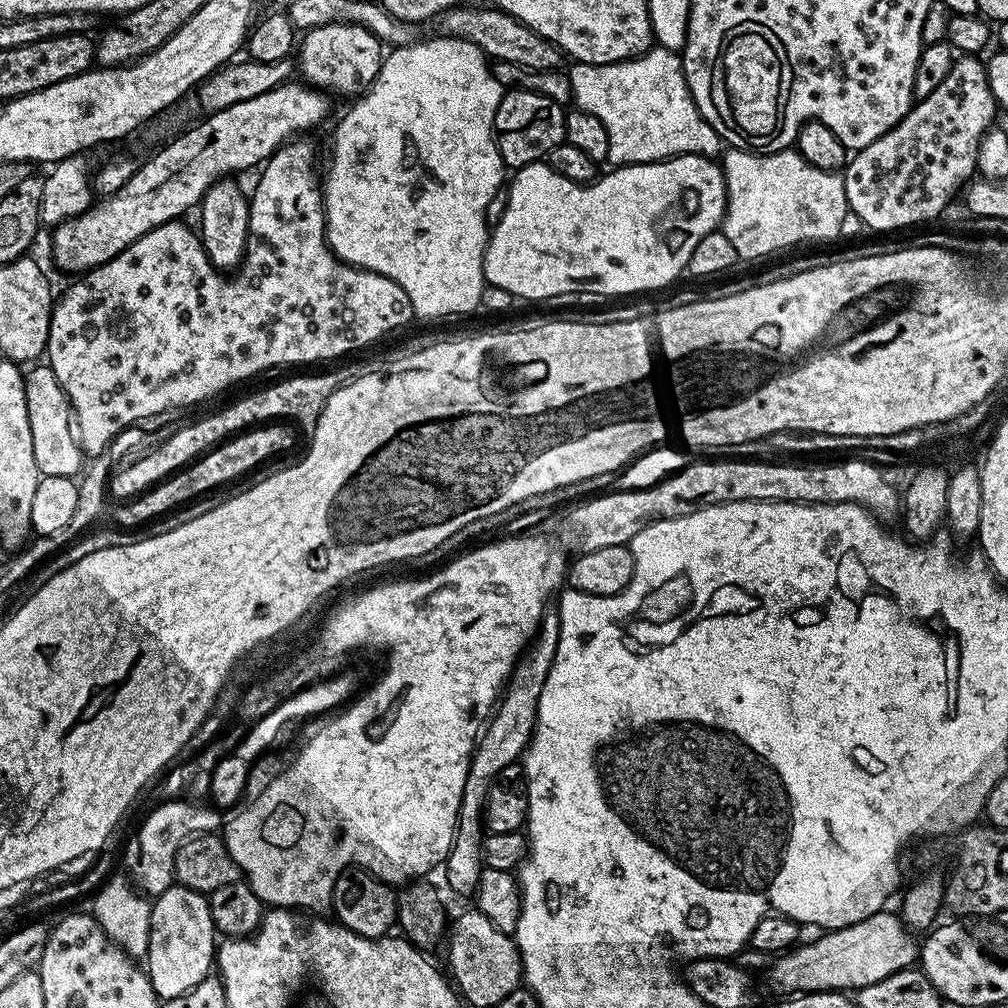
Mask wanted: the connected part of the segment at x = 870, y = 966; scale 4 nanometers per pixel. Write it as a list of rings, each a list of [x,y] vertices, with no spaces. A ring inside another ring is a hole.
[[[888,911],[875,912],[870,914],[870,918],[862,918],[862,922],[854,922],[845,928],[833,928],[825,931],[817,940],[812,940],[809,944],[801,943],[791,950],[777,955],[766,969],[769,982],[780,991],[780,994],[859,990],[874,982],[882,982],[882,978],[895,972],[901,972],[903,968],[913,967],[918,960],[917,937],[909,931],[903,919],[895,911],[892,911],[893,913]]]

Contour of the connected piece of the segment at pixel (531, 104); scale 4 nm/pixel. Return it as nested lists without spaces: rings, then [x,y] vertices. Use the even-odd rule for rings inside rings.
[[[524,88],[505,91],[502,102],[494,114],[492,134],[496,137],[496,148],[509,169],[525,168],[528,164],[543,161],[554,150],[554,146],[565,143],[564,117],[565,109],[558,102],[546,98],[537,92],[527,92]]]

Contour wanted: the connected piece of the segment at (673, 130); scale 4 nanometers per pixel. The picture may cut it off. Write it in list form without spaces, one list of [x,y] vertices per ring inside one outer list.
[[[653,46],[644,55],[632,60],[621,60],[618,64],[576,62],[571,66],[573,68],[567,69],[566,75],[572,83],[572,100],[579,111],[594,114],[594,118],[598,118],[598,122],[606,126],[606,134],[610,134],[608,160],[614,162],[613,165],[650,164],[674,156],[704,154],[709,151],[708,143],[714,140],[714,133],[692,101],[682,60],[677,53],[668,48]]]

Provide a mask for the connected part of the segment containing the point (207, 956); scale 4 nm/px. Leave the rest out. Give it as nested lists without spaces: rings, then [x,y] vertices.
[[[173,886],[155,897],[150,914],[150,946],[146,957],[148,981],[161,1001],[186,994],[198,982],[209,979],[218,951],[218,933],[210,918],[208,896]]]

